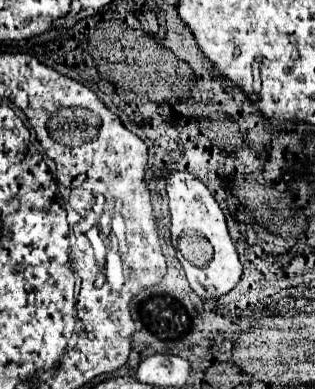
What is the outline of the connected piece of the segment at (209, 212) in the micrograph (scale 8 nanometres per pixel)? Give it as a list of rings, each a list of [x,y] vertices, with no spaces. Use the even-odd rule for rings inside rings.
[[[173,172],[167,178],[167,194],[171,212],[171,244],[177,250],[177,258],[187,272],[193,292],[203,300],[213,300],[231,292],[241,280],[243,270],[219,204],[205,184],[187,172]]]

